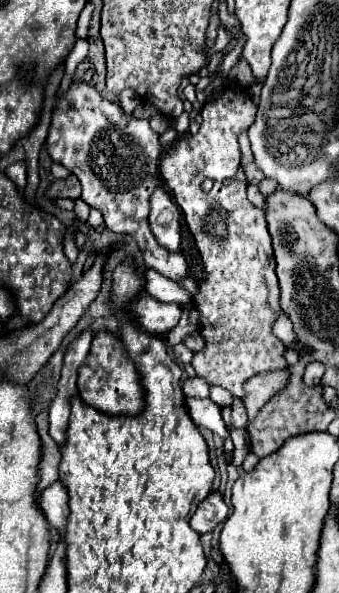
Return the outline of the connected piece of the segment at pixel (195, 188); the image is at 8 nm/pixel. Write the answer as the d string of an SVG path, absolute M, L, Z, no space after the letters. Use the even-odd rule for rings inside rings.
M227 87L215 103L207 103L203 107L201 129L195 135L179 137L173 149L165 151L159 165L165 187L183 209L185 219L191 219L191 235L195 237L197 249L205 263L205 279L201 281L199 291L193 297L195 309L199 311L199 333L205 345L201 351L195 353L191 365L195 373L203 377L209 385L225 387L237 399L245 397L243 385L249 377L263 371L287 367L287 361L283 357L285 345L273 335L273 323L281 315L281 307L279 307L279 283L275 275L275 257L265 223L265 211L251 205L245 197L247 185L243 181L235 181L235 173L241 161L237 137L243 129L249 127L249 121L255 119L255 113L257 107L245 91L235 91L233 87ZM207 177L213 179L213 187L209 191L201 191L201 183Z

